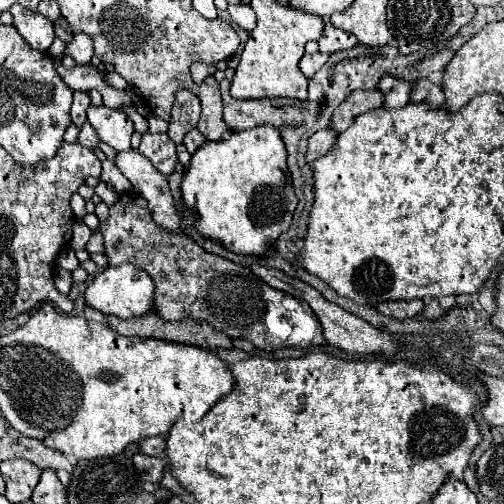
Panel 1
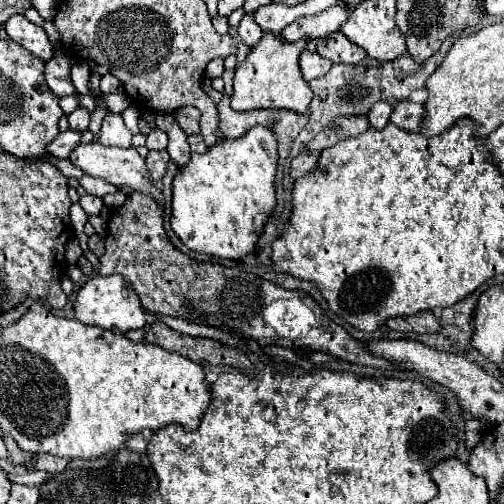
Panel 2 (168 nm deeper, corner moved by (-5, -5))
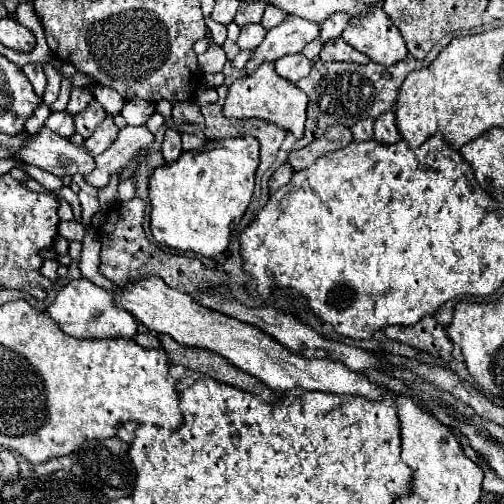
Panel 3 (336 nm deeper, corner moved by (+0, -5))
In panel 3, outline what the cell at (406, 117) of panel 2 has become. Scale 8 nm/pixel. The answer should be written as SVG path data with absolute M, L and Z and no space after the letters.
M387 111L387 113L383 113L381 117L375 119L375 135L373 135L373 139L379 141L379 143L387 143L387 145L397 143L401 139L401 135L399 135L399 131L395 127L393 111Z

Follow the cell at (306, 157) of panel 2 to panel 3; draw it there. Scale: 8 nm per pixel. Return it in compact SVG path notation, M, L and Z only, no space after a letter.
M287 163L281 165L281 167L271 175L271 179L269 179L269 191L273 193L273 191L281 189L283 185L287 185L287 183L291 181L291 177L293 177L293 169L291 169Z

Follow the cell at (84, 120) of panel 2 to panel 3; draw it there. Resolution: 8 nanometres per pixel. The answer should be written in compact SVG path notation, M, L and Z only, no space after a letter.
M57 111L57 113L51 113L49 119L45 121L45 127L49 127L53 133L69 139L75 129L73 129L73 115L69 115L67 111Z

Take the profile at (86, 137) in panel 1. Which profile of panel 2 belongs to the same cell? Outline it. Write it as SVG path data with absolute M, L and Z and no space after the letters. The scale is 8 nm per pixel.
M66 131L66 133L60 133L48 147L48 153L56 155L58 159L68 159L72 155L72 151L80 145L80 139L82 139L82 133L78 131Z

